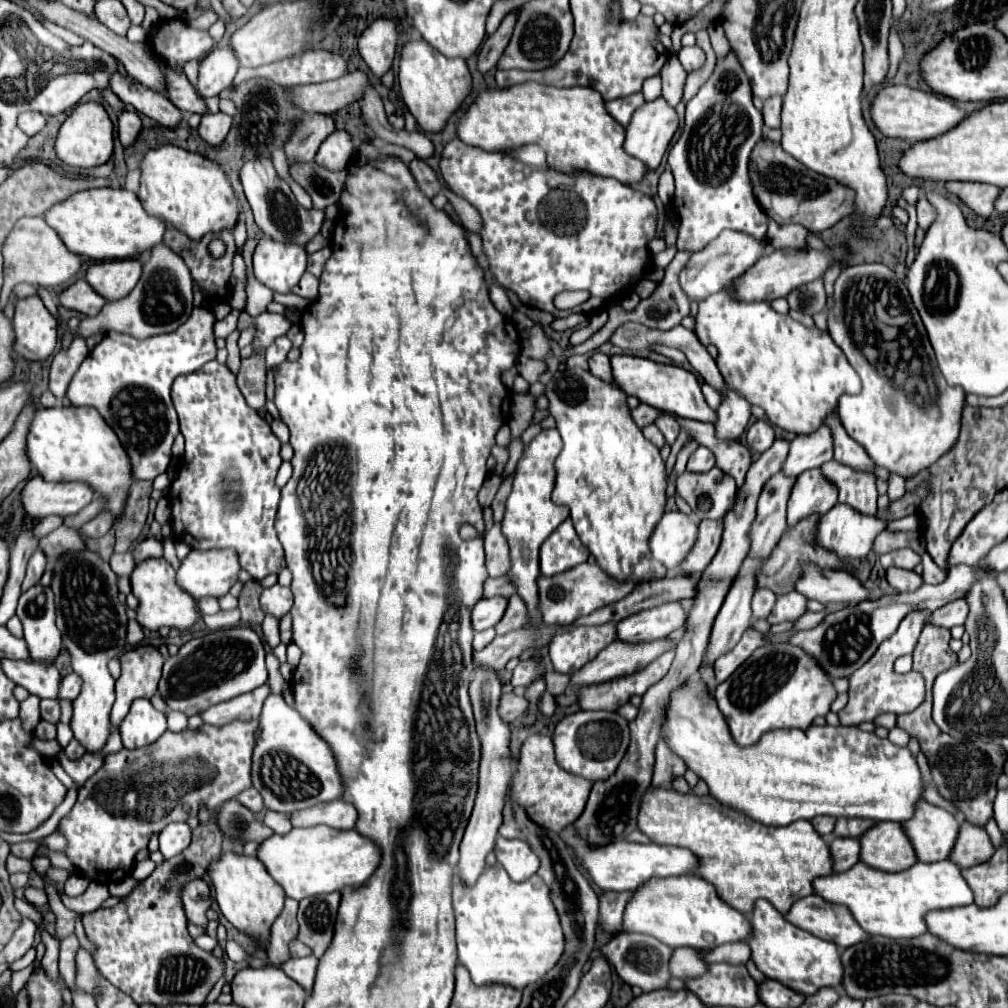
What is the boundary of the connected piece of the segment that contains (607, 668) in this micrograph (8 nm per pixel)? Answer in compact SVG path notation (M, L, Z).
M659 638L659 640L653 640L653 642L637 642L637 644L631 644L631 642L619 642L615 640L613 644L609 644L605 650L599 652L599 656L595 660L591 660L589 664L583 666L583 670L579 670L577 674L571 676L571 682L565 690L565 694L561 694L557 698L557 704L559 706L571 706L577 702L577 696L575 696L575 688L579 686L585 686L585 684L599 684L599 682L607 682L607 680L613 680L615 676L627 676L627 674L633 674L641 668L645 668L649 662L653 662L657 656L661 656L663 652L669 652L669 650L675 650L675 642L671 638Z

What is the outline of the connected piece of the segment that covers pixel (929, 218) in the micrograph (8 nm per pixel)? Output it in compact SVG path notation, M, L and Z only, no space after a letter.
M921 194L921 196L919 196L919 202L917 202L917 218L919 218L919 226L921 226L923 230L927 230L927 228L935 222L935 218L937 218L935 208L933 208L931 202L925 198L925 194Z

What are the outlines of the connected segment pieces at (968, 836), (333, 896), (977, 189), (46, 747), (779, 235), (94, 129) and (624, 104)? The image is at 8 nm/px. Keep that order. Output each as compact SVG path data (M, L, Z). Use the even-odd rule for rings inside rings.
M963 822L959 828L955 846L949 854L949 860L955 862L959 868L969 868L969 866L977 866L979 862L989 860L993 852L995 848L989 842L989 836L985 834L985 830L969 822Z
M329 892L319 896L307 896L299 902L299 940L313 948L313 954L317 958L323 956L323 952L329 948L333 938L333 926L335 916L339 908L341 894Z
M945 182L945 190L957 196L975 214L989 218L993 214L993 202L999 194L997 186L981 182Z
M35 738L33 748L35 748L41 756L45 756L45 758L55 758L57 752L61 750L61 746L59 746L57 740L39 740L39 738Z
M769 222L767 240L773 248L793 248L805 250L807 248L807 230L803 226L779 226L777 222Z
M97 102L77 104L73 112L67 116L67 120L61 124L55 150L59 160L65 162L67 166L91 168L107 162L109 156L113 154L113 122L107 110L103 108L103 104L97 104Z
M637 92L637 94L631 94L631 96L625 96L625 98L617 98L617 100L611 100L607 102L607 112L621 124L621 126L627 126L633 112L643 104L643 94Z

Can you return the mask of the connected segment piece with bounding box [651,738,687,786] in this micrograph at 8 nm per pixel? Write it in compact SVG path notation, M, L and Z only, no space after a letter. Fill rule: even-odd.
M661 738L655 750L655 774L653 774L653 786L671 784L673 776L683 776L687 770L685 762L677 758L677 754L667 746L667 742Z

